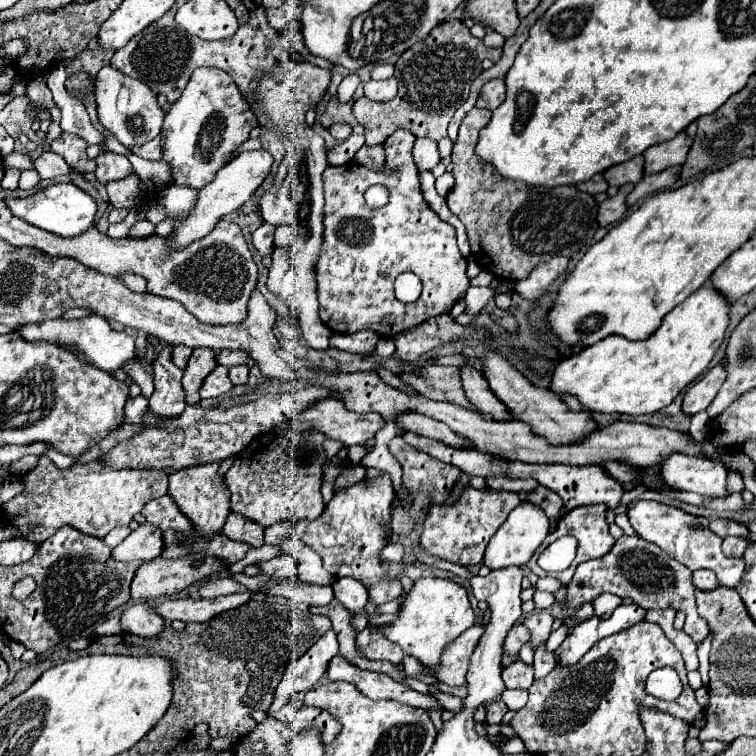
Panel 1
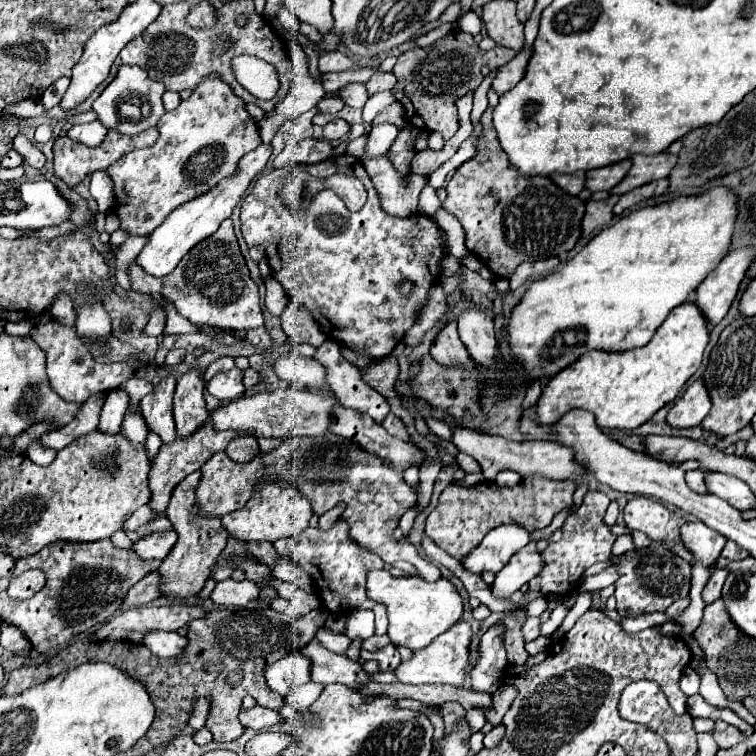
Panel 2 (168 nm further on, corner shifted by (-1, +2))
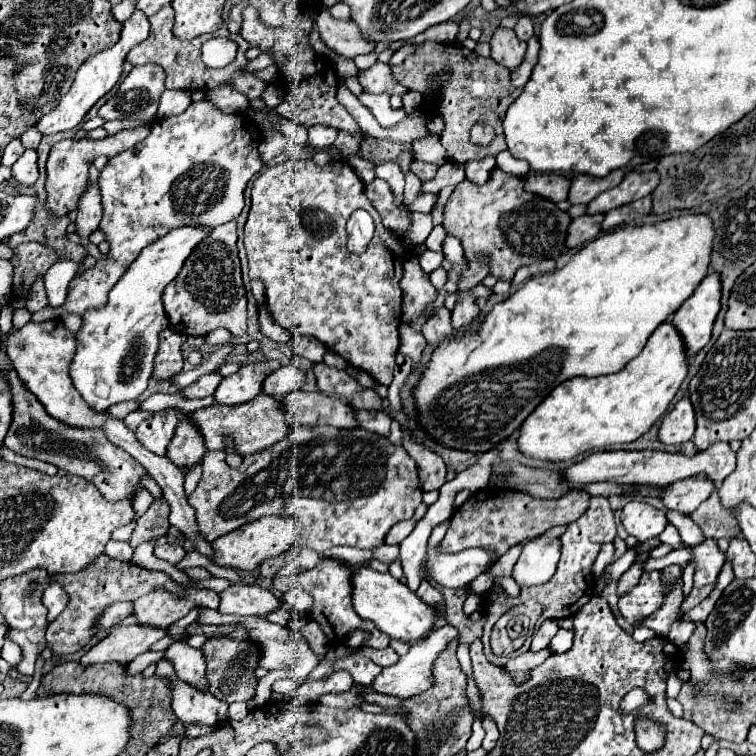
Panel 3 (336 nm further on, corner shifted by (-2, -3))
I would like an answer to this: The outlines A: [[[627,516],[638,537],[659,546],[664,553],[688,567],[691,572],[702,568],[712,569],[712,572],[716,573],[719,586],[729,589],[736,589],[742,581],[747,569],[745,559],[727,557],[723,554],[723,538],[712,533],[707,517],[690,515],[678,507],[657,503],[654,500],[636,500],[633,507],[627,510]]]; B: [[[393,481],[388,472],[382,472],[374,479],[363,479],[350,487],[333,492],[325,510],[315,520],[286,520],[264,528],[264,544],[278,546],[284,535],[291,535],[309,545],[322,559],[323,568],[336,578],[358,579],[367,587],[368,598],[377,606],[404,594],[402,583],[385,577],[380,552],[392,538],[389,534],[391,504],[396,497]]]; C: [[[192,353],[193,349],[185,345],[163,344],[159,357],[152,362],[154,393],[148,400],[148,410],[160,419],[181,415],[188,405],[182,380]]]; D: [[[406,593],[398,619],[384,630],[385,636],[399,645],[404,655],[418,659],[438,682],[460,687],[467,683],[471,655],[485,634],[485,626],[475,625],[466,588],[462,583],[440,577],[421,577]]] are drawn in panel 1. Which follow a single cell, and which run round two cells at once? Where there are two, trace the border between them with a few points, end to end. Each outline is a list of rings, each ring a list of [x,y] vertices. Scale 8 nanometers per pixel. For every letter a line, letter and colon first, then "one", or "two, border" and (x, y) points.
A: one
B: one
C: two, border (173, 346), (171, 360), (183, 370)
D: two, border (474, 625), (462, 631), (443, 650), (437, 665), (429, 666), (426, 669)

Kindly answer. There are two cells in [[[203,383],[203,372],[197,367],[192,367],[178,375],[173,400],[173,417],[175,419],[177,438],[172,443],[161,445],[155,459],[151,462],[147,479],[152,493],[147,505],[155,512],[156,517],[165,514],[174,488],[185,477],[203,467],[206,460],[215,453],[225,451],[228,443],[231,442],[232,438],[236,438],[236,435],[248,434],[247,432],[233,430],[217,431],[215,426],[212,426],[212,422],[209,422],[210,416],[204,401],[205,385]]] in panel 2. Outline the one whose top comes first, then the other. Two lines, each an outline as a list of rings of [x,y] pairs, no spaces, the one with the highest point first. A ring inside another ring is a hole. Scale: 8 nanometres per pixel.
[[[192,367],[178,375],[173,400],[177,438],[193,435],[203,427],[203,424],[209,422],[210,416],[204,401],[203,383],[203,372],[197,367]]]
[[[207,422],[200,427],[198,431],[185,438],[176,438],[174,442],[169,444],[162,444],[160,450],[157,452],[155,459],[152,460],[149,474],[148,484],[150,492],[152,493],[148,506],[155,512],[155,516],[162,516],[166,512],[169,505],[169,499],[172,498],[174,488],[190,475],[193,471],[199,470],[204,466],[206,460],[215,453],[225,451],[228,443],[236,435],[247,435],[247,432],[238,432],[233,430],[217,431],[212,422]]]

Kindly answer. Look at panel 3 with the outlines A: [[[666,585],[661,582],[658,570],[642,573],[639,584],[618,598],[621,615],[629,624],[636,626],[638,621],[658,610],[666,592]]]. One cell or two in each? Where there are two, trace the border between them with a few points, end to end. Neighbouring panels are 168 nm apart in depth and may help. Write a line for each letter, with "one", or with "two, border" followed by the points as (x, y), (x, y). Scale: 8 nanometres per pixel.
A: one

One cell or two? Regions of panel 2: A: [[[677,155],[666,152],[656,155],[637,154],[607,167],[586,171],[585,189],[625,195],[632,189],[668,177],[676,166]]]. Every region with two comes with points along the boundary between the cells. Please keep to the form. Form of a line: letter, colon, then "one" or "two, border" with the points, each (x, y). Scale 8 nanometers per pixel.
A: two, border (631, 158), (631, 165), (626, 174), (610, 192)

